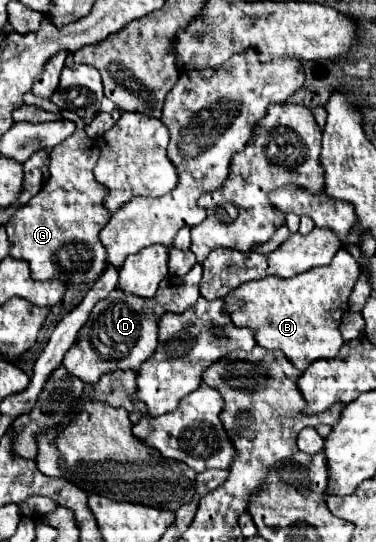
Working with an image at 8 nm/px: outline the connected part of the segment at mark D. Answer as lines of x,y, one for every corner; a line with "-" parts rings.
196,264
184,276
166,276
158,286
158,292
150,300
140,300
140,296
130,296
130,292
120,292
116,288
100,300
88,322
78,332
78,340
64,356
64,366
72,376
78,376
86,384
98,382
98,378
116,368
132,368
138,370
144,360
154,354
158,344
158,320
164,312
184,312
188,310
200,296
198,284
202,278
202,266

